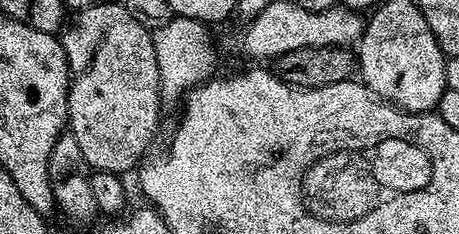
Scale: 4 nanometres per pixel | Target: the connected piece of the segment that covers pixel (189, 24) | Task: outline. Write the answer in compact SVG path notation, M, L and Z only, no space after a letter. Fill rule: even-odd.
M173 17L169 23L152 31L154 49L158 57L160 74L160 97L165 104L179 104L193 87L213 78L216 53L212 49L209 28L196 19Z

